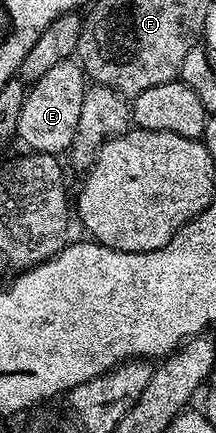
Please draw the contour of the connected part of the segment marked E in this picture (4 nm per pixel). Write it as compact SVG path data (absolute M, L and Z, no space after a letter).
M69 58L58 62L58 66L50 66L50 70L42 74L42 78L31 81L30 87L24 93L16 136L24 139L31 151L67 153L74 142L74 130L78 130L85 87L86 73L75 59Z

